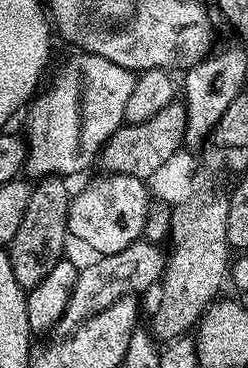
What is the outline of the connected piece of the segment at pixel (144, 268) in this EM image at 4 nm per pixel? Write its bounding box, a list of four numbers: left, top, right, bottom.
[56,241,167,337]

